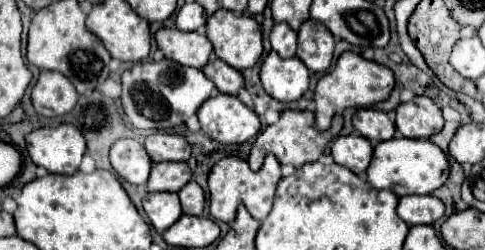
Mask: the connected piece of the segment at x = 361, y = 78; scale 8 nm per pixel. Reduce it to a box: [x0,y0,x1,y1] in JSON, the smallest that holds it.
[313,52,395,130]

